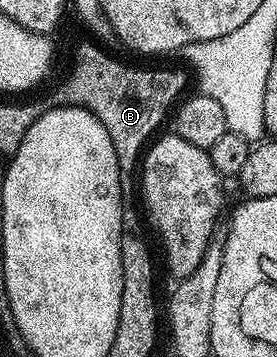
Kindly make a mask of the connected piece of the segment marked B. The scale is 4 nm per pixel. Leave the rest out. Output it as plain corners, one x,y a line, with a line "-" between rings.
80,45
72,57
72,66
69,67
64,82
52,93
51,104
56,107
78,105
81,109
88,109
108,132
117,160
127,163
136,156
136,160
141,156
142,150
157,132
155,129
163,123
164,112
173,108
174,102
185,92
183,89
184,77
176,69
139,69
136,65
123,65
122,62
115,61
96,45

